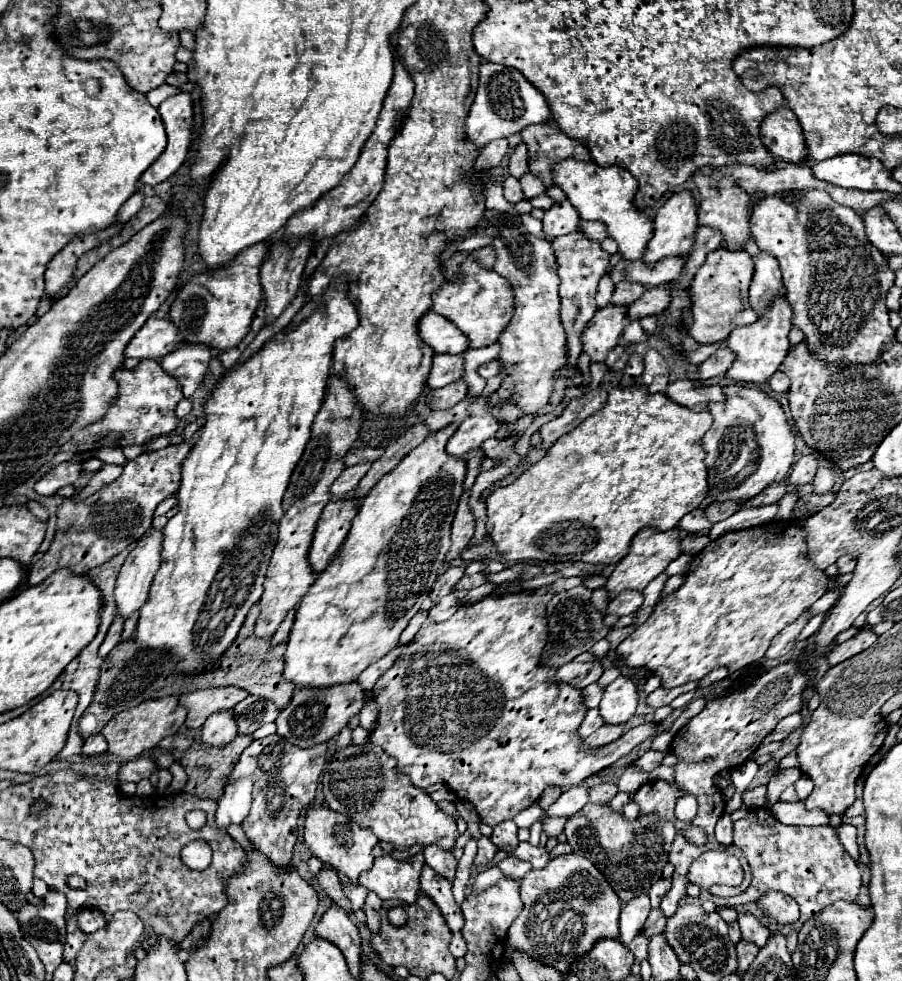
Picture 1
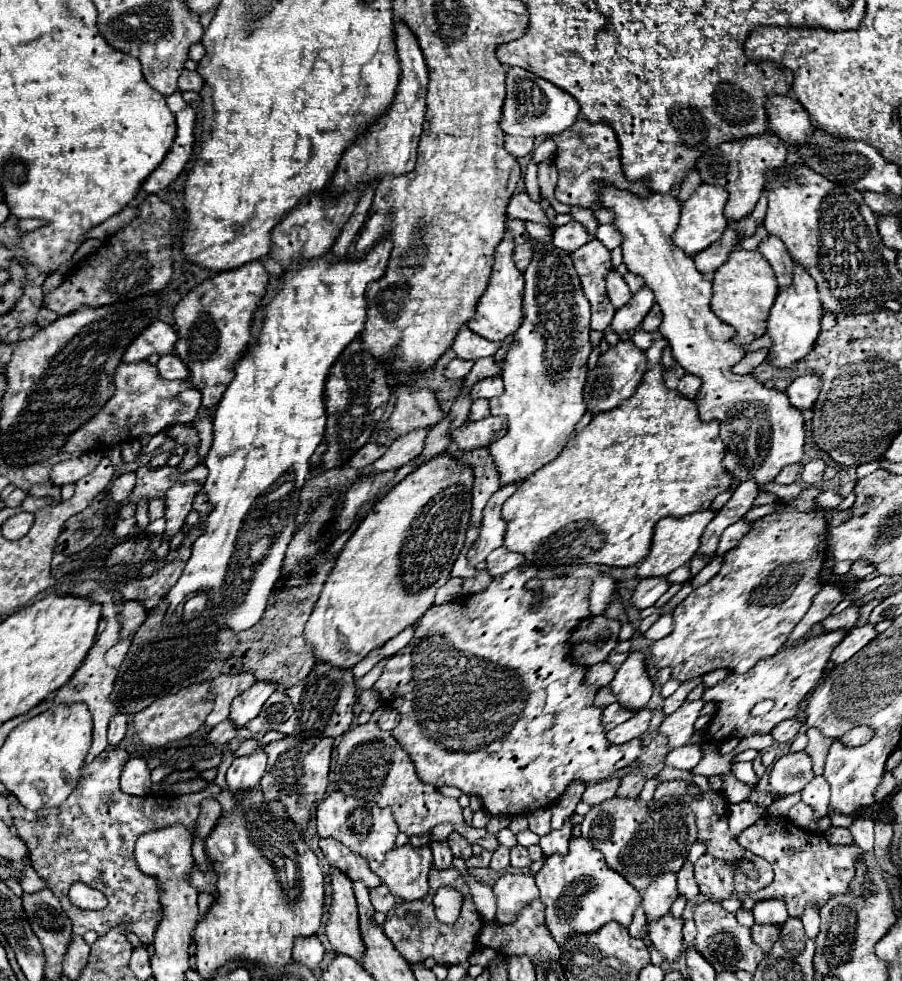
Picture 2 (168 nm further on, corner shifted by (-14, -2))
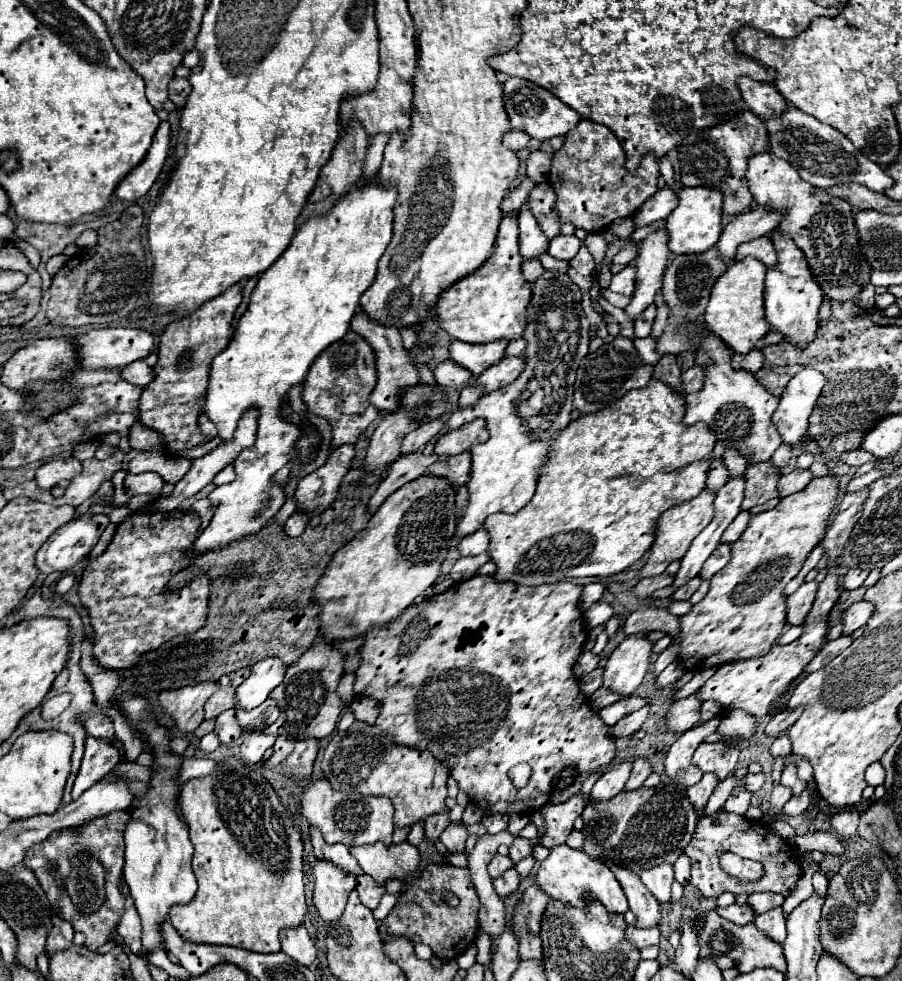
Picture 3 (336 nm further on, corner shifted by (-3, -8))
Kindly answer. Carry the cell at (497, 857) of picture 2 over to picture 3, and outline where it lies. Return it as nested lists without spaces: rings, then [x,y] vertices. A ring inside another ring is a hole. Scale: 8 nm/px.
[[[496,855],[492,861],[490,861],[490,865],[488,865],[488,871],[490,871],[490,877],[492,879],[498,879],[498,877],[502,877],[508,869],[512,869],[514,867],[514,863],[510,861],[510,857],[504,857],[504,855]]]

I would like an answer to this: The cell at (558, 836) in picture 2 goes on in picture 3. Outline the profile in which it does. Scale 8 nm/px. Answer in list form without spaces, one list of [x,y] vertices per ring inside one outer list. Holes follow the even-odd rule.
[[[574,795],[560,805],[544,805],[542,815],[546,819],[546,835],[542,837],[544,847],[556,847],[566,843],[566,837],[574,829],[574,821],[582,815],[584,807],[590,803],[590,795]]]

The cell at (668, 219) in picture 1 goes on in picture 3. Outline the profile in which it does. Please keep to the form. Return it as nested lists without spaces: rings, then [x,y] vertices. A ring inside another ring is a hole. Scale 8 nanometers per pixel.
[[[682,187],[680,189],[680,203],[666,219],[666,229],[670,233],[670,251],[680,253],[704,253],[716,245],[722,233],[722,191],[708,189],[708,187]]]

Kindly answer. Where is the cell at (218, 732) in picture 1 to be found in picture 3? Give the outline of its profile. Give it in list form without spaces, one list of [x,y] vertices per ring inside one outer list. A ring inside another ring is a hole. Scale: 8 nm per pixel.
[[[268,657],[252,665],[252,675],[240,685],[236,693],[236,707],[252,709],[262,705],[264,699],[284,681],[286,665],[278,657]]]

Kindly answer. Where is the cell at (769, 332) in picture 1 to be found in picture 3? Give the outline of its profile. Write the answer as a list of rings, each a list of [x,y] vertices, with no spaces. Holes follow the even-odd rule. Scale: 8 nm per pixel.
[[[770,233],[768,235],[778,251],[778,263],[772,265],[766,273],[766,319],[772,331],[784,333],[784,339],[792,341],[798,349],[808,345],[818,329],[818,309],[824,301],[824,291],[820,289],[818,281],[814,279],[804,253],[792,241],[790,235],[784,233]]]

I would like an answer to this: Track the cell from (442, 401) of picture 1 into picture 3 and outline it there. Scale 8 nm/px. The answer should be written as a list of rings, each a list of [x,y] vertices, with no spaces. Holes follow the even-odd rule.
[[[524,355],[520,357],[504,357],[504,361],[492,365],[492,369],[488,369],[488,373],[482,373],[476,383],[484,385],[484,393],[496,391],[504,385],[510,385],[512,381],[518,379],[518,375],[524,371]]]

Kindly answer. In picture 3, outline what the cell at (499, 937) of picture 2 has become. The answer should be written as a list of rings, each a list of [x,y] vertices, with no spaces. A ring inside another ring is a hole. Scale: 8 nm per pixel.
[[[532,885],[524,891],[524,897],[520,901],[520,915],[514,917],[514,929],[516,929],[518,937],[520,937],[520,933],[538,933],[540,931],[542,913],[544,913],[548,901],[550,901],[548,895],[538,885]]]

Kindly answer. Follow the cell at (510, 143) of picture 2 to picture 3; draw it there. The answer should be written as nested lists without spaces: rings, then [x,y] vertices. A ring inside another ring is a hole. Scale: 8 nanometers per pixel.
[[[516,129],[506,131],[504,137],[502,137],[502,143],[504,143],[508,149],[512,149],[512,151],[520,151],[522,147],[526,147],[528,141],[530,141],[528,133],[524,133],[524,131],[516,131]]]

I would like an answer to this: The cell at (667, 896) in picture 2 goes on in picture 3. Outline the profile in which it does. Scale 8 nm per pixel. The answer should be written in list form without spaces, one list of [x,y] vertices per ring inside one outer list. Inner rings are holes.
[[[670,863],[656,865],[652,869],[646,869],[640,877],[642,877],[642,883],[650,889],[650,893],[660,903],[670,901],[670,885],[674,881],[674,865],[670,865]]]

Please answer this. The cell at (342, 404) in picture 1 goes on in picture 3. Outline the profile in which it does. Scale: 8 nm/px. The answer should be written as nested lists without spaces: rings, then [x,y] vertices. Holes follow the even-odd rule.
[[[348,331],[340,341],[332,343],[308,369],[302,385],[302,401],[310,413],[324,417],[332,425],[332,447],[356,443],[360,433],[378,417],[376,407],[370,405],[368,395],[376,387],[376,355],[372,347],[354,331]]]

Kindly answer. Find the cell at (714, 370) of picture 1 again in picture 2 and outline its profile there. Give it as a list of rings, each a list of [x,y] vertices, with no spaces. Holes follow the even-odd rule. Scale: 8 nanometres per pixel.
[[[759,349],[759,351],[753,351],[753,353],[747,353],[737,365],[733,365],[733,373],[751,373],[759,363],[763,363],[763,359],[767,357],[767,349]]]

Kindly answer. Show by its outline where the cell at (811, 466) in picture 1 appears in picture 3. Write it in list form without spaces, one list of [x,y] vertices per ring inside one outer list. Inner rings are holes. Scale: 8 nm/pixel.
[[[792,469],[790,473],[784,473],[778,479],[778,495],[788,497],[792,493],[798,493],[812,481],[812,473],[808,469]]]

